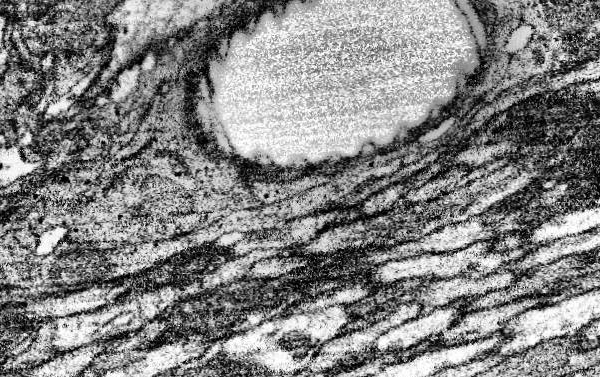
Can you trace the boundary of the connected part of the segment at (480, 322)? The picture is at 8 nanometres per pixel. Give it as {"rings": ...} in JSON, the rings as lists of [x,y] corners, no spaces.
{"rings":[[[533,296],[533,298],[523,298],[505,306],[495,306],[495,308],[487,308],[487,310],[477,310],[467,314],[463,320],[459,320],[459,324],[451,326],[447,332],[441,334],[441,340],[437,346],[455,346],[461,342],[469,342],[469,340],[477,340],[477,338],[487,338],[495,332],[499,332],[505,322],[509,322],[511,318],[519,316],[521,312],[529,310],[529,308],[537,308],[545,304],[545,296]]]}

